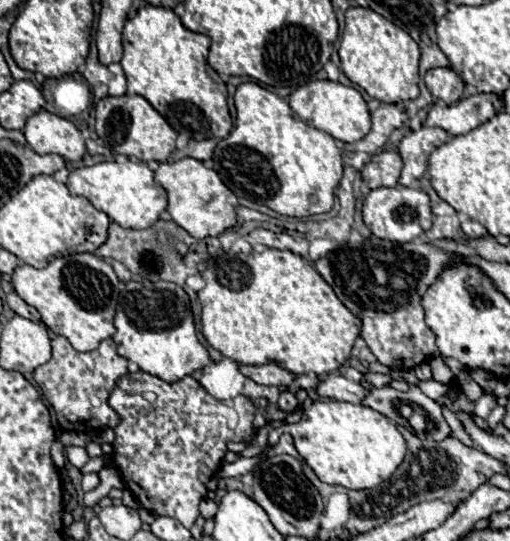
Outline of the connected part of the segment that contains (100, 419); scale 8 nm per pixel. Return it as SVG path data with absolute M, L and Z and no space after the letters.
M59 335L51 341L51 347L53 347L53 357L33 371L33 379L41 387L51 407L55 409L59 425L63 429L73 429L83 433L93 433L103 427L115 427L119 423L119 415L115 413L115 409L109 407L107 399L119 377L129 373L127 369L129 363L117 355L115 341L103 339L97 349L83 353L75 351L71 343Z

